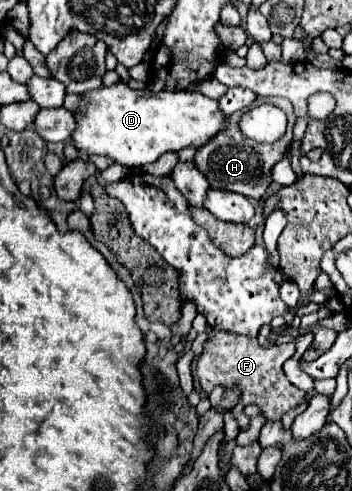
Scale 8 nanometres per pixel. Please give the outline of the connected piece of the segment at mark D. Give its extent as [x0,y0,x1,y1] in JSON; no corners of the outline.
[72,82,228,168]

